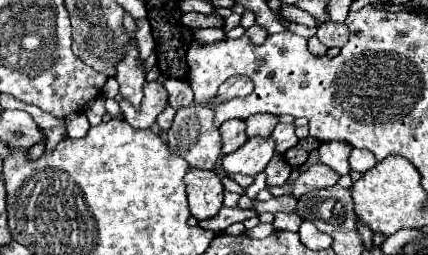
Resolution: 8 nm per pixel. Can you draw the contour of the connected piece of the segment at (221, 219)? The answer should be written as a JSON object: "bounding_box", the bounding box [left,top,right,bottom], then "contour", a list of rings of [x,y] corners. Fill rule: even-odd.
{"bounding_box":[200,206,258,232],"contour":[[[222,206],[220,212],[214,218],[200,222],[200,226],[202,228],[210,228],[214,232],[222,232],[226,226],[230,226],[234,222],[244,222],[250,216],[256,216],[256,214],[258,214],[256,210],[240,210],[240,208],[226,208],[226,206]]]}

